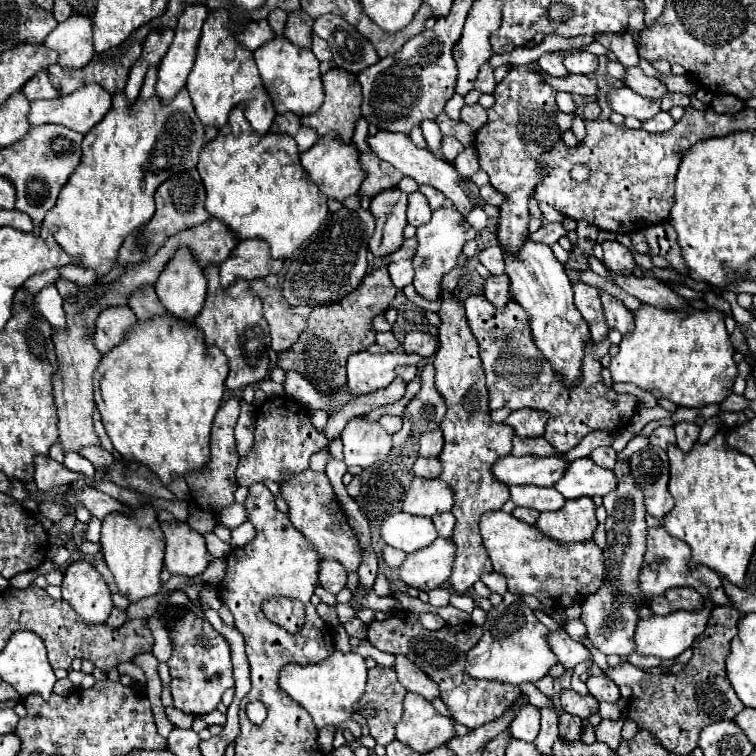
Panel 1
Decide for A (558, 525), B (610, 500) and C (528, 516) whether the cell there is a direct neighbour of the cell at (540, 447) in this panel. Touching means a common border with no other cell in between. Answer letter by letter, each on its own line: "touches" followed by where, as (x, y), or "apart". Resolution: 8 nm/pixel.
A: apart
B: apart
C: apart

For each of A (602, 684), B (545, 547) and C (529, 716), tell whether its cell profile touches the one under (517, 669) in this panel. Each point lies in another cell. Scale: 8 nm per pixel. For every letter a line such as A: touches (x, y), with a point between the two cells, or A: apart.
A: apart
B: touches (514, 593)
C: apart

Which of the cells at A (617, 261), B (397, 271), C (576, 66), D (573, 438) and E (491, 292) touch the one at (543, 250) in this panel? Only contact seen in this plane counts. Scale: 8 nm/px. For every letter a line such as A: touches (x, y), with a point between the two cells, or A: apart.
A: apart
B: apart
C: apart
D: touches (542, 351)
E: touches (510, 284)

